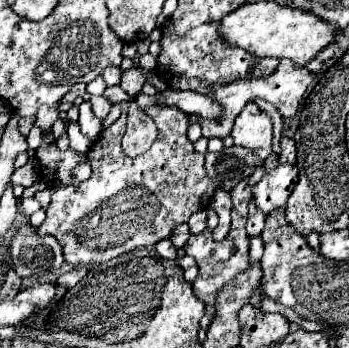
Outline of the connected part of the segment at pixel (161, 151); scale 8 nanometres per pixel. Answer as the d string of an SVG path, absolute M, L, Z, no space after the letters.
M146 94L138 96L138 104L146 114L158 118L158 138L152 144L152 148L140 158L128 158L120 148L122 136L110 136L110 130L108 134L102 132L102 136L94 142L94 146L88 152L88 160L92 162L92 176L80 182L78 186L58 188L52 194L48 216L38 230L40 234L52 234L58 238L58 242L64 248L64 260L70 264L92 268L124 252L132 252L134 248L154 246L158 240L168 238L178 224L188 222L188 218L194 212L198 212L200 208L208 208L210 204L210 198L214 194L214 182L206 174L204 156L194 150L192 142L186 136L188 116L178 108L154 104L154 98Z

